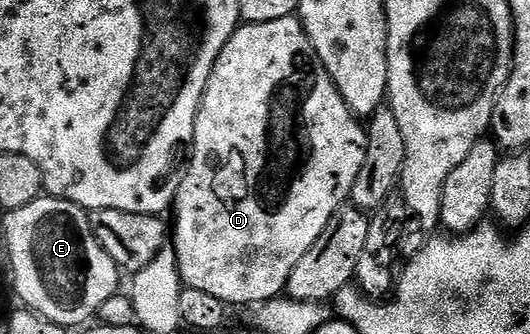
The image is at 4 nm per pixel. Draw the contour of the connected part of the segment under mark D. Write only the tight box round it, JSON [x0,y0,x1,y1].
[171,16,369,307]

